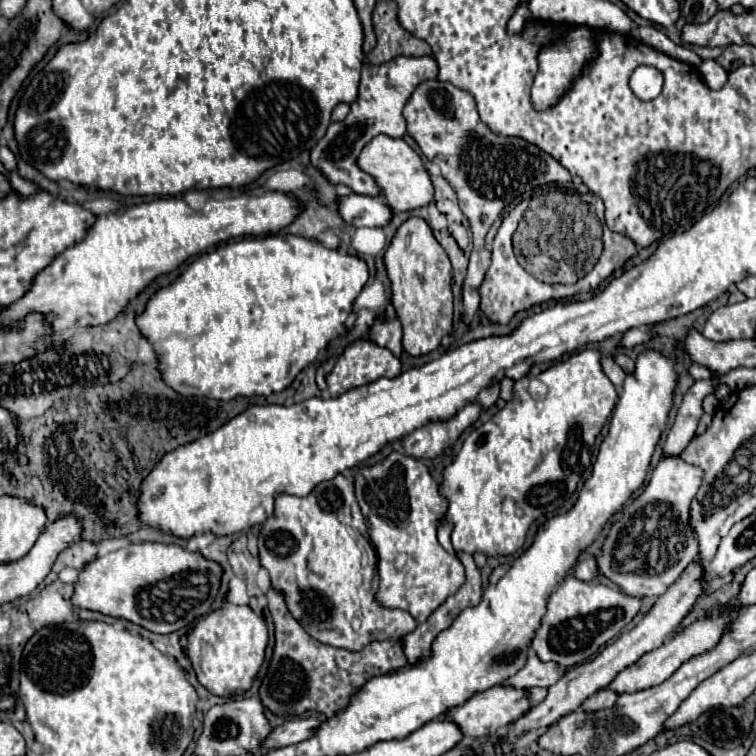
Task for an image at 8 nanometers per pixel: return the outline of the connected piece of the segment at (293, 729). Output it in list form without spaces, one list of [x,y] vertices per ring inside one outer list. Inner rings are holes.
[[[320,717],[288,719],[270,733],[270,737],[264,743],[264,751],[272,749],[272,747],[286,747],[286,745],[306,741],[306,739],[314,737],[314,731],[318,731],[318,727],[322,723],[324,723],[324,719],[320,719]]]

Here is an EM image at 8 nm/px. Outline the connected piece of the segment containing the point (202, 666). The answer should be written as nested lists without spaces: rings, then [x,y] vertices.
[[[224,603],[220,609],[212,611],[204,617],[190,633],[188,633],[188,657],[198,675],[198,681],[218,697],[236,697],[244,695],[266,657],[268,647],[268,627],[262,615],[254,613],[246,605]]]

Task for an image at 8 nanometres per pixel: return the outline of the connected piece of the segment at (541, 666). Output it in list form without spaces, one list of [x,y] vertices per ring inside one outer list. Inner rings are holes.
[[[530,649],[530,655],[526,659],[526,667],[518,671],[518,675],[512,675],[506,679],[504,685],[518,687],[518,689],[530,689],[530,687],[550,687],[554,685],[566,671],[560,669],[556,663],[542,663],[536,653]]]

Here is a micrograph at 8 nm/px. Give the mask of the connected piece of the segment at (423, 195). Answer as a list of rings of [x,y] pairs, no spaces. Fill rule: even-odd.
[[[388,135],[374,137],[362,149],[358,157],[358,167],[376,179],[392,209],[412,211],[426,207],[434,199],[434,185],[424,167],[424,161],[404,139],[392,139]]]

